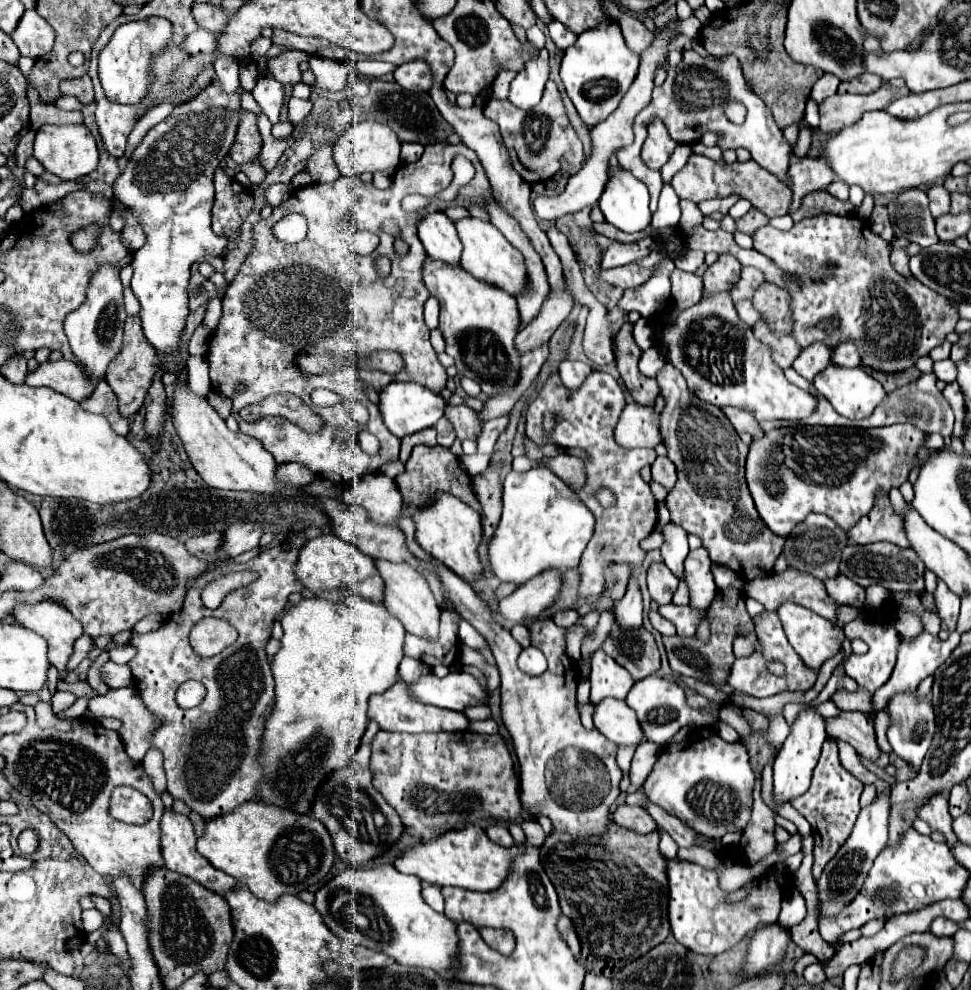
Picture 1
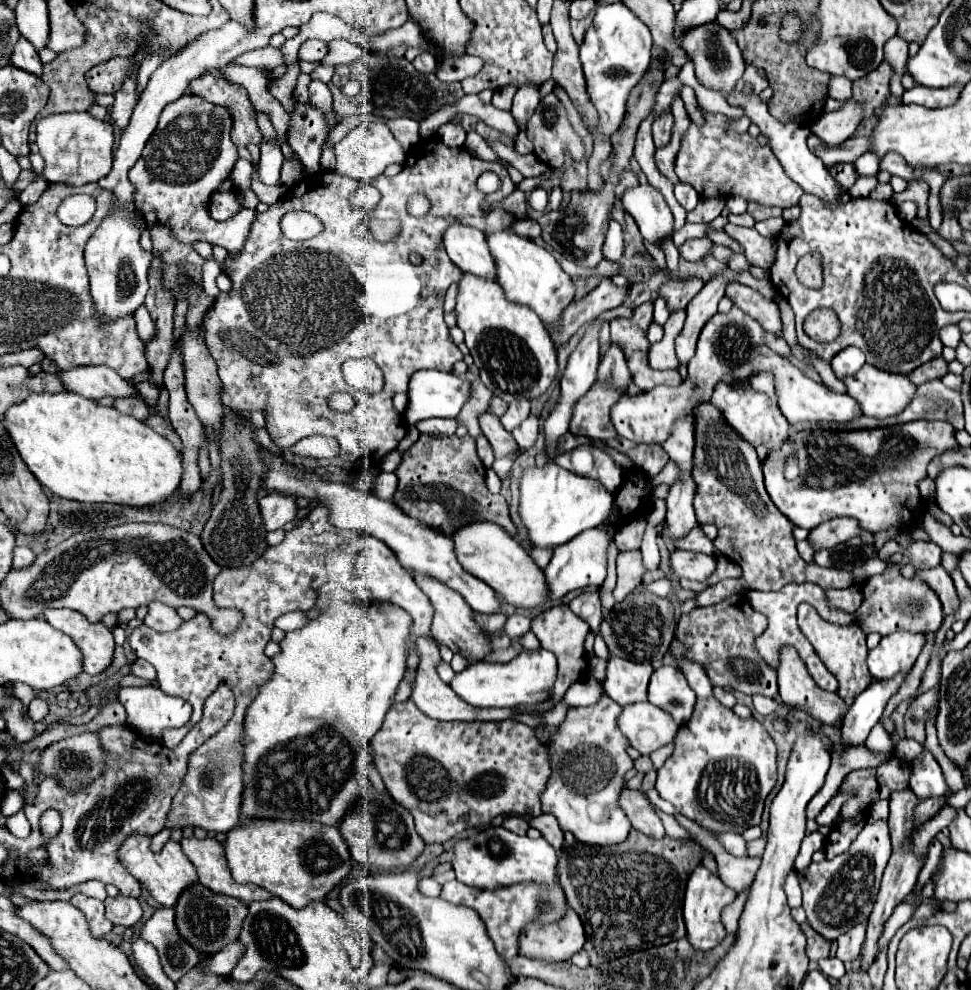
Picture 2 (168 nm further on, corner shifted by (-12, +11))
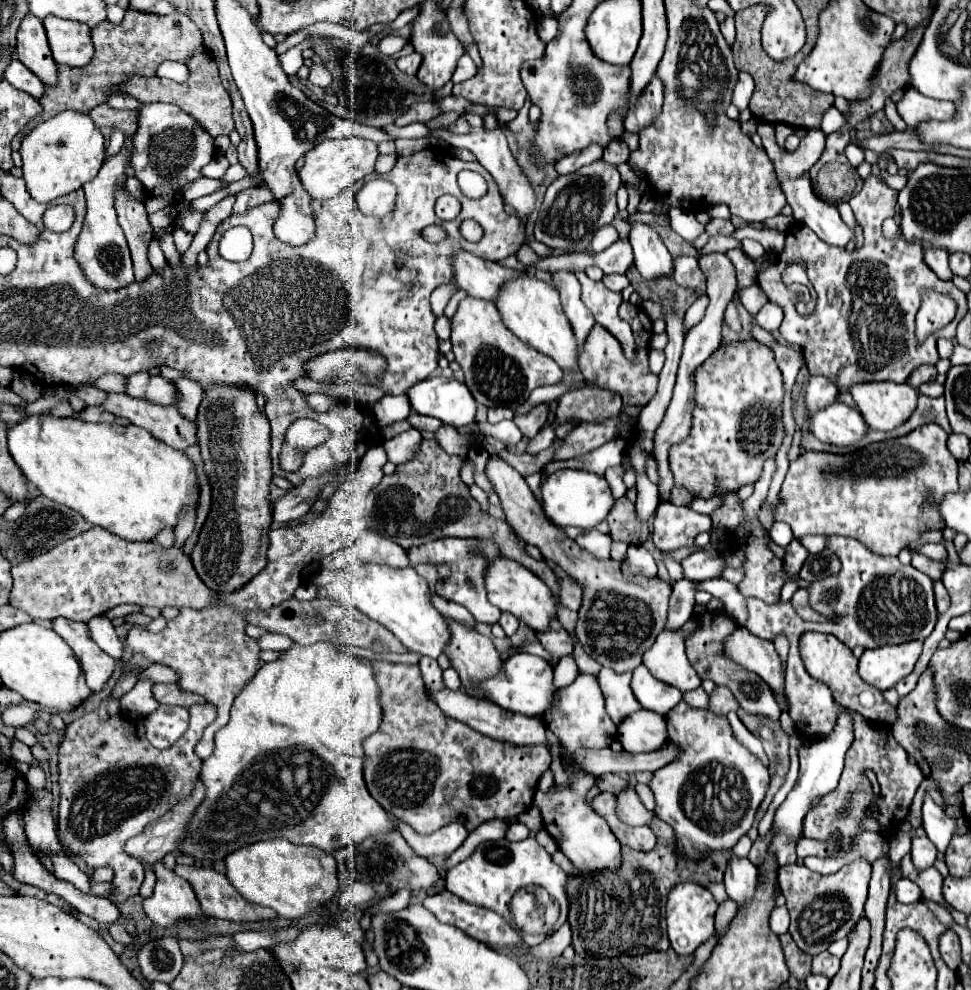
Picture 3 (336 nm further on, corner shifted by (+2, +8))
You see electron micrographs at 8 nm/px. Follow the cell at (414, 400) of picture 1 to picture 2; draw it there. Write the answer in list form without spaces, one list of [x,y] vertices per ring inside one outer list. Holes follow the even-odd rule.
[[[418,370],[410,378],[410,390],[408,390],[408,410],[406,410],[406,422],[416,424],[418,420],[426,418],[456,418],[462,406],[470,398],[470,382],[452,374],[452,372],[440,372],[440,370]]]

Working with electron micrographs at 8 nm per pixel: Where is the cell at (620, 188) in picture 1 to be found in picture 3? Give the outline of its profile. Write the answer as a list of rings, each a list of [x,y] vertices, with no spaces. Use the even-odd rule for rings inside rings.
[[[632,223],[630,243],[634,247],[634,265],[644,279],[656,279],[672,273],[672,257],[652,225]]]

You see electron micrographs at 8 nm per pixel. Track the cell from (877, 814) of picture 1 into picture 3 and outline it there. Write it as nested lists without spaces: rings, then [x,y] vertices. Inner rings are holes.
[[[858,857],[832,875],[820,875],[796,863],[778,869],[778,885],[786,897],[786,907],[792,917],[790,935],[804,953],[818,955],[826,951],[832,941],[844,939],[852,931],[852,927],[864,915],[870,873],[872,865],[864,857]]]

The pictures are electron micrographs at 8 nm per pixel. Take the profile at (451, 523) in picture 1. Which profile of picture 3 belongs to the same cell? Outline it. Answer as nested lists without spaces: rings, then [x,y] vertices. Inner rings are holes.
[[[498,555],[494,561],[486,565],[484,581],[486,581],[486,591],[488,591],[488,601],[492,605],[496,605],[504,613],[512,613],[514,617],[524,621],[532,631],[548,629],[550,619],[556,615],[556,605],[548,587],[532,571],[522,567],[518,561]]]

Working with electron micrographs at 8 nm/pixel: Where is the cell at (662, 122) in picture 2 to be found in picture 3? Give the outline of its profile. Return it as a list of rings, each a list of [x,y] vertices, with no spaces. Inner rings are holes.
[[[656,77],[648,85],[648,91],[644,91],[644,99],[640,99],[640,107],[632,111],[632,115],[626,115],[626,131],[630,133],[640,133],[644,127],[648,127],[662,111],[662,101],[664,101],[664,85]]]

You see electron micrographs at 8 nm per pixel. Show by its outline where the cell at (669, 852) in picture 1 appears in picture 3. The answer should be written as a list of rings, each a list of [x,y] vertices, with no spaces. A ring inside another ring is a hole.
[[[638,783],[636,787],[636,793],[638,793],[638,797],[640,797],[640,801],[642,801],[642,805],[646,807],[646,809],[654,809],[654,799],[652,799],[652,791],[648,789],[648,785],[642,785],[642,783]]]

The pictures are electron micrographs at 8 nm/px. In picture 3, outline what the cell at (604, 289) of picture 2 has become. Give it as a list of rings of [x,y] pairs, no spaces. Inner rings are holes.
[[[584,271],[576,273],[580,285],[582,285],[582,301],[592,311],[594,319],[602,323],[620,343],[624,349],[624,355],[630,359],[634,355],[634,337],[630,331],[630,325],[618,317],[618,307],[622,303],[622,295],[606,289],[602,281],[592,281]]]

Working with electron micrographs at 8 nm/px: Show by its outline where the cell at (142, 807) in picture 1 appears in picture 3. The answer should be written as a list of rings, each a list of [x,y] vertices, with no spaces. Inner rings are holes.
[[[104,699],[98,709],[66,727],[64,741],[58,749],[58,837],[72,857],[86,867],[114,869],[110,899],[116,903],[124,903],[136,895],[144,881],[144,867],[124,851],[126,841],[164,815],[176,801],[190,795],[192,781],[200,773],[200,759],[194,747],[218,711],[212,703],[192,705],[188,711],[188,731],[172,747],[162,751],[154,749],[144,737],[142,719],[132,723],[120,715],[116,699]]]

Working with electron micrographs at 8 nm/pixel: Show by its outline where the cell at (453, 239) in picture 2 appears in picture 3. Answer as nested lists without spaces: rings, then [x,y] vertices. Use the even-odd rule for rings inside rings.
[[[458,251],[452,257],[452,269],[454,269],[454,281],[460,289],[464,289],[468,295],[494,301],[496,291],[500,289],[500,283],[508,279],[508,275],[518,275],[514,269],[506,269],[494,261],[480,259],[478,255],[470,251]]]

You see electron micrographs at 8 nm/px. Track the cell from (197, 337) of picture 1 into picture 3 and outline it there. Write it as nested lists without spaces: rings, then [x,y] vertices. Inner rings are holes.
[[[258,185],[258,187],[252,187],[252,189],[246,189],[242,193],[238,193],[238,199],[234,203],[234,209],[232,213],[234,215],[244,215],[244,211],[252,209],[252,207],[258,207],[258,205],[264,205],[268,201],[274,201],[274,195],[272,191],[264,185]]]

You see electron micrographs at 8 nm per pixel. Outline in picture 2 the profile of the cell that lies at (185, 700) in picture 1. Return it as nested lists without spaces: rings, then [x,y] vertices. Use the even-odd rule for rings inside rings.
[[[156,686],[120,688],[118,700],[128,712],[128,726],[144,738],[154,740],[158,740],[166,728],[184,726],[192,714],[186,700],[174,698]]]

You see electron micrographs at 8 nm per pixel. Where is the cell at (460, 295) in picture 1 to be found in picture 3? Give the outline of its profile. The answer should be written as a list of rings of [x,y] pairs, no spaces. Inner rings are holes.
[[[464,297],[458,305],[452,323],[452,351],[460,363],[466,387],[472,397],[486,407],[518,407],[540,385],[554,385],[562,379],[562,369],[548,355],[522,343],[508,327],[504,327],[492,301]]]

